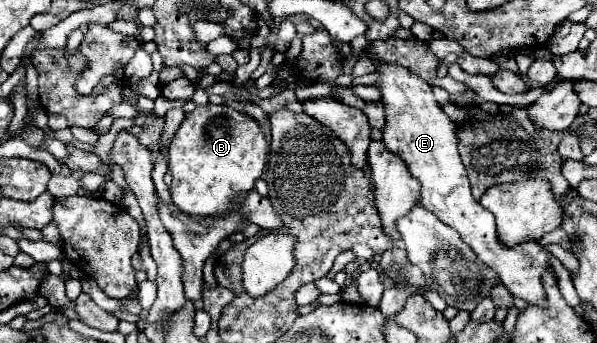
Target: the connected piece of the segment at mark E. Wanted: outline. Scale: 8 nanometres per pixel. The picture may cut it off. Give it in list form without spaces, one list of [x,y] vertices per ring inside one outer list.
[[[379,64],[377,72],[377,86],[381,90],[387,114],[383,142],[389,148],[389,152],[397,154],[405,162],[411,176],[415,176],[421,182],[421,204],[429,212],[439,216],[443,224],[457,230],[459,236],[479,256],[479,260],[499,274],[501,282],[515,298],[521,298],[531,306],[547,308],[541,274],[545,272],[545,268],[551,266],[551,252],[539,248],[539,244],[531,240],[521,242],[513,248],[501,244],[501,240],[497,238],[493,214],[481,208],[481,204],[471,196],[467,172],[457,152],[457,126],[439,108],[431,92],[431,86],[419,76],[413,76],[413,72],[407,72],[407,68],[397,68],[397,64]]]

